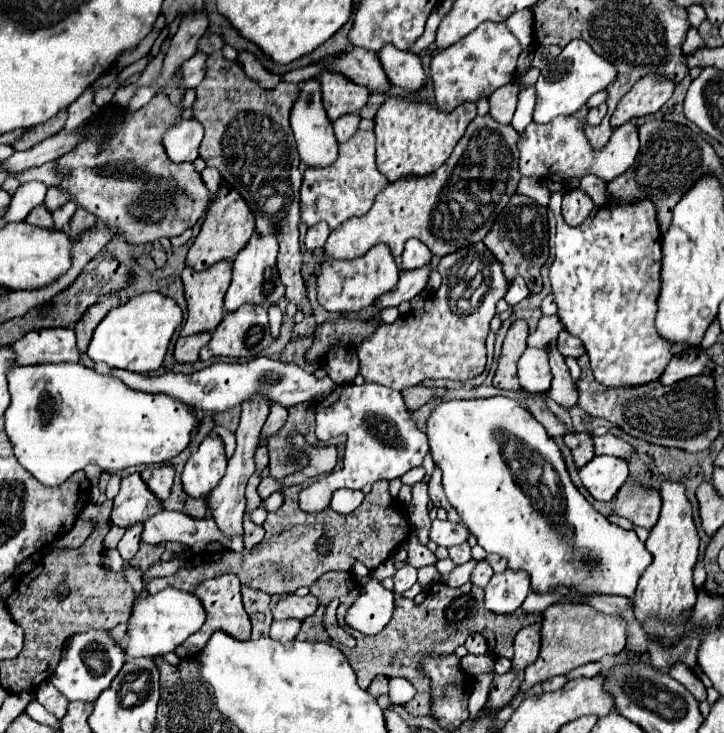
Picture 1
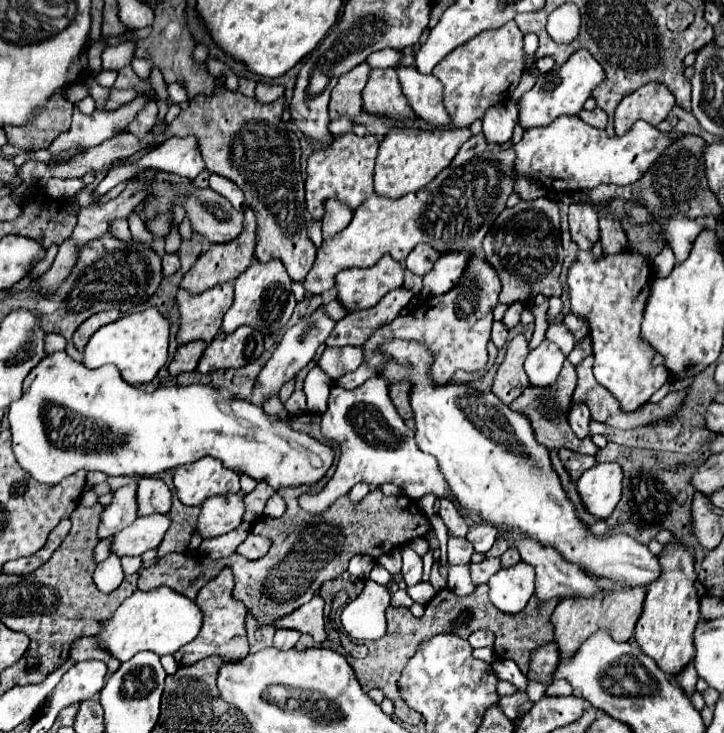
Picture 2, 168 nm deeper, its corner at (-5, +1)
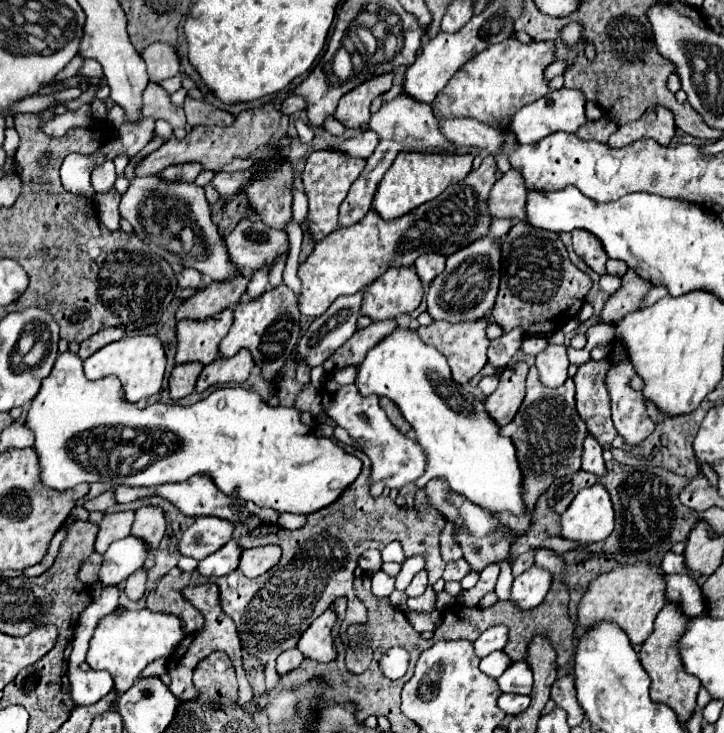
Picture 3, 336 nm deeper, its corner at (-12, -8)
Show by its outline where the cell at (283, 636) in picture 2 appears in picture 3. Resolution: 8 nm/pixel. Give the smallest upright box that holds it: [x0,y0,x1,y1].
[276,648,304,674]

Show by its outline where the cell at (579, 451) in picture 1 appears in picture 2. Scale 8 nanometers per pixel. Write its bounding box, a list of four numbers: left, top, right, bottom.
[559,449,597,481]

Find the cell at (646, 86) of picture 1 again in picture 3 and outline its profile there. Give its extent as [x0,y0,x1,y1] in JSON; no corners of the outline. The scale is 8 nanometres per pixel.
[606,106,676,148]

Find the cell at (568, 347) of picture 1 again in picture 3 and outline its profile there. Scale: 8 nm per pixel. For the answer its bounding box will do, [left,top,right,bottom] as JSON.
[599,270,652,324]

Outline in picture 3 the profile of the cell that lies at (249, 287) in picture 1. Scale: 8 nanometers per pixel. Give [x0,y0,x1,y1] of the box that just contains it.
[220,286,300,388]

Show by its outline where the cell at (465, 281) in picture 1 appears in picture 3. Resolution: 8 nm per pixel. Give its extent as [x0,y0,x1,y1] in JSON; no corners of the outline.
[416,320,490,384]

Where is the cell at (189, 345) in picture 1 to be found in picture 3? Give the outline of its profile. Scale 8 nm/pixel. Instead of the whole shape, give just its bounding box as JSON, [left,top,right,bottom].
[168,362,204,400]

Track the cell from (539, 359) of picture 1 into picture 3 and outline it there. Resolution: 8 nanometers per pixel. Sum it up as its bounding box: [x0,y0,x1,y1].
[536,344,568,388]

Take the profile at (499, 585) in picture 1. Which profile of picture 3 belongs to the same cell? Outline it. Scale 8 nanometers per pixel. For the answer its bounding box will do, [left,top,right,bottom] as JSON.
[512,568,552,610]

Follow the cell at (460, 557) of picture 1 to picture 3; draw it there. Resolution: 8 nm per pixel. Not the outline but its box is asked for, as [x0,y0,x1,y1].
[442,558,468,582]

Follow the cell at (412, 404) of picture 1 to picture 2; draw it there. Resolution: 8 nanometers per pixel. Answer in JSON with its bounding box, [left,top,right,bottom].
[391,381,413,419]

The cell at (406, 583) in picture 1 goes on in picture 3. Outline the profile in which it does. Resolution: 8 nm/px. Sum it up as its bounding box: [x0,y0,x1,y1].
[404,570,428,596]

